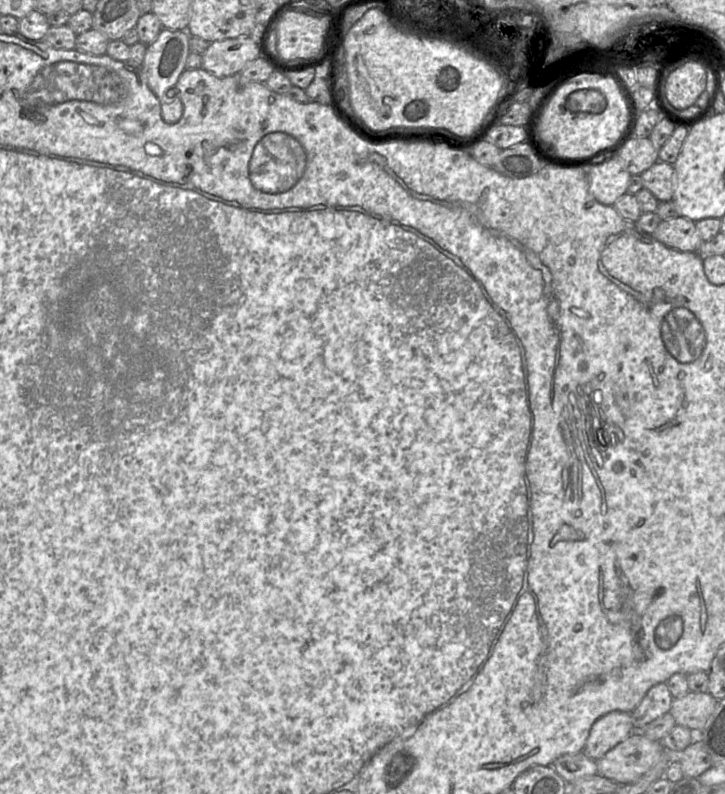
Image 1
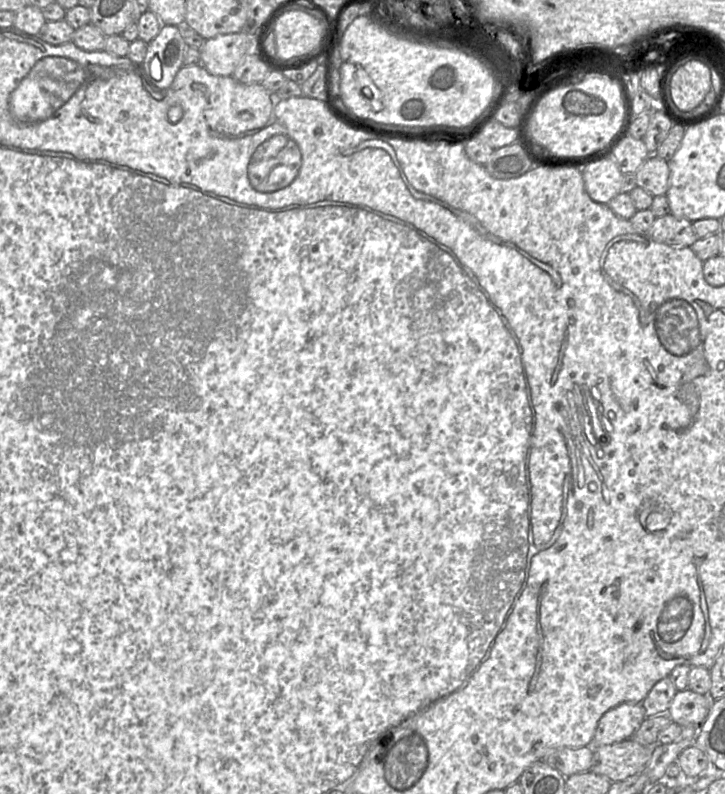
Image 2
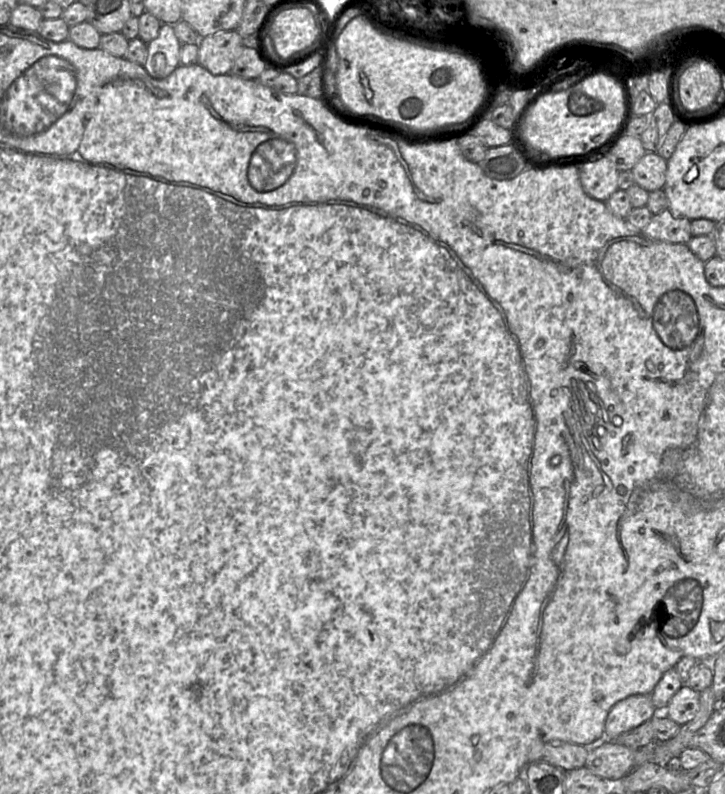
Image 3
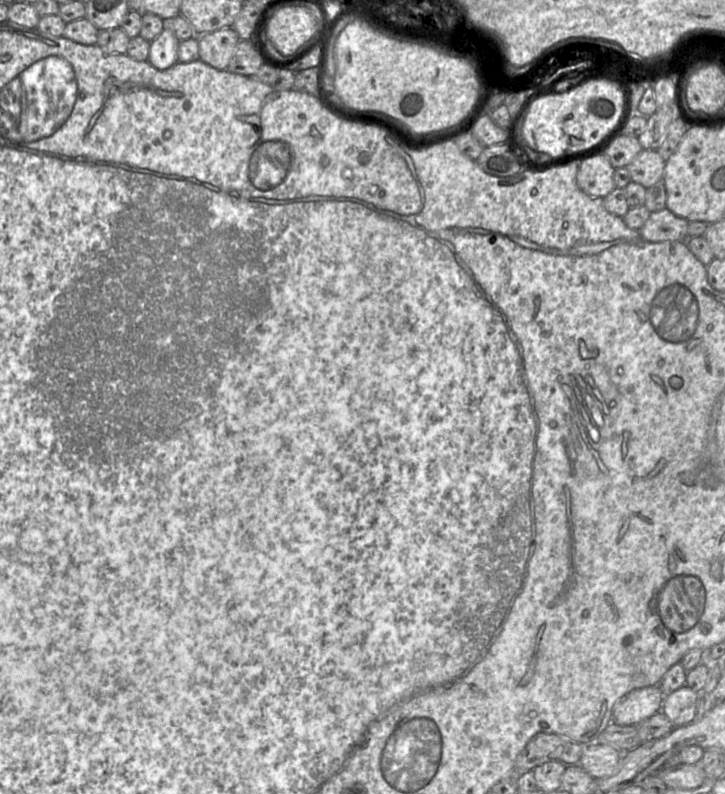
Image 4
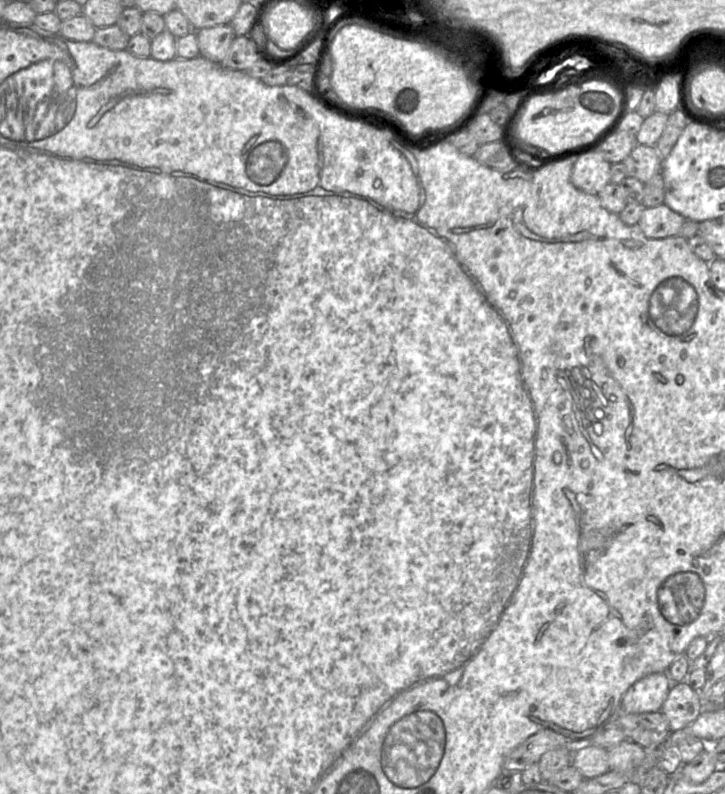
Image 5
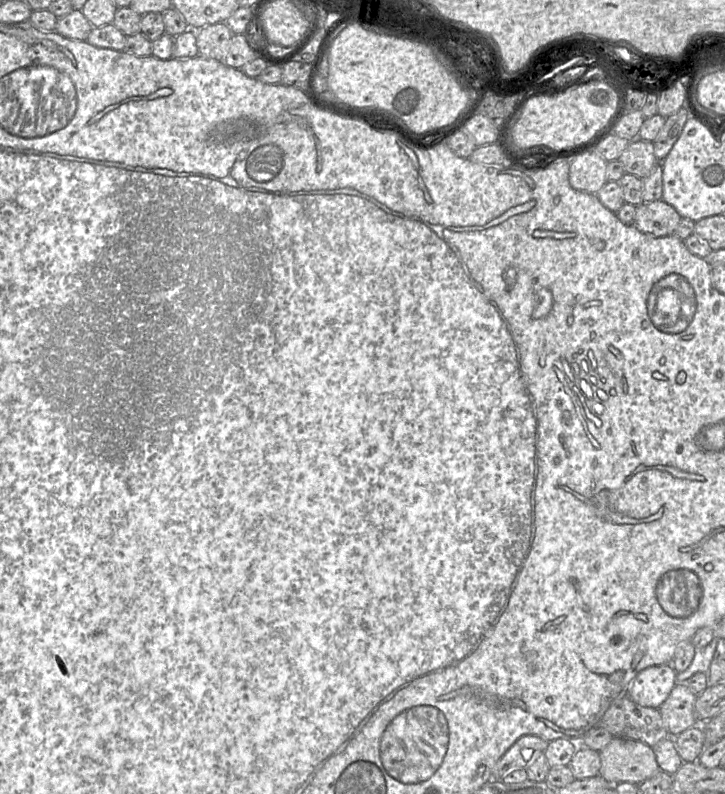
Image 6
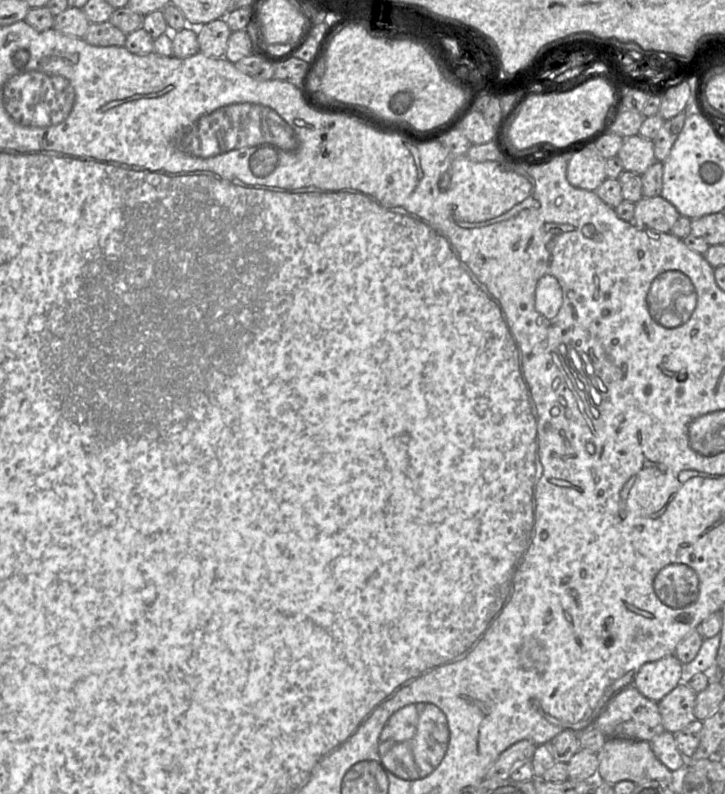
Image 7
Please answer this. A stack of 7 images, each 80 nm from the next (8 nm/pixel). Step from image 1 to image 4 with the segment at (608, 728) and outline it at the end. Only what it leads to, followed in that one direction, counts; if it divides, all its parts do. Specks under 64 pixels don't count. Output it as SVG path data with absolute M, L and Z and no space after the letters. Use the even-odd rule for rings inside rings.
M659 685L634 689L614 704L612 722L621 726L636 725L659 712L664 697Z

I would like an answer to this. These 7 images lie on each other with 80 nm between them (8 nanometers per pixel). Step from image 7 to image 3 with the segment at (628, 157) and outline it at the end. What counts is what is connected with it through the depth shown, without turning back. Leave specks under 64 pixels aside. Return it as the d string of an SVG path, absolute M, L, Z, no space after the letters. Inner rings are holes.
M646 152L631 169L635 183L649 192L663 189L666 170L667 160L657 152Z

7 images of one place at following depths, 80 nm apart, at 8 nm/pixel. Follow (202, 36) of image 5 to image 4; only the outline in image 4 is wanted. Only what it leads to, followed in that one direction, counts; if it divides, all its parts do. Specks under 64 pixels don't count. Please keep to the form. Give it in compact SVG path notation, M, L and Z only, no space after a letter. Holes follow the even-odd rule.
M225 27L197 37L199 59L216 69L227 69L240 41L237 32L232 27Z

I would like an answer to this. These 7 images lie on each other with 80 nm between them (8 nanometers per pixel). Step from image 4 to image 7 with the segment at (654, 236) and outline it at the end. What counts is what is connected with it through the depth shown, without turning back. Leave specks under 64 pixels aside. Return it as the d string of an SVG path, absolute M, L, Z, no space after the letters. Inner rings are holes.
M661 195L643 196L635 203L633 222L639 228L670 232L679 216L676 207Z

